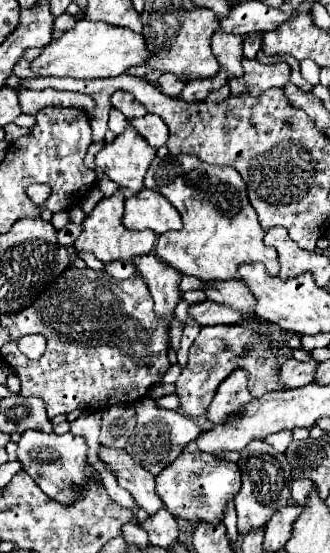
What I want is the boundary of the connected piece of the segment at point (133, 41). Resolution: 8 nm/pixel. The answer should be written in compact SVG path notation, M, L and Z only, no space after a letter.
M79 18L75 28L63 32L61 36L51 40L51 44L43 46L43 52L31 62L31 70L43 78L111 78L123 74L131 66L143 64L147 56L149 52L141 34L105 22L91 22L87 18Z

